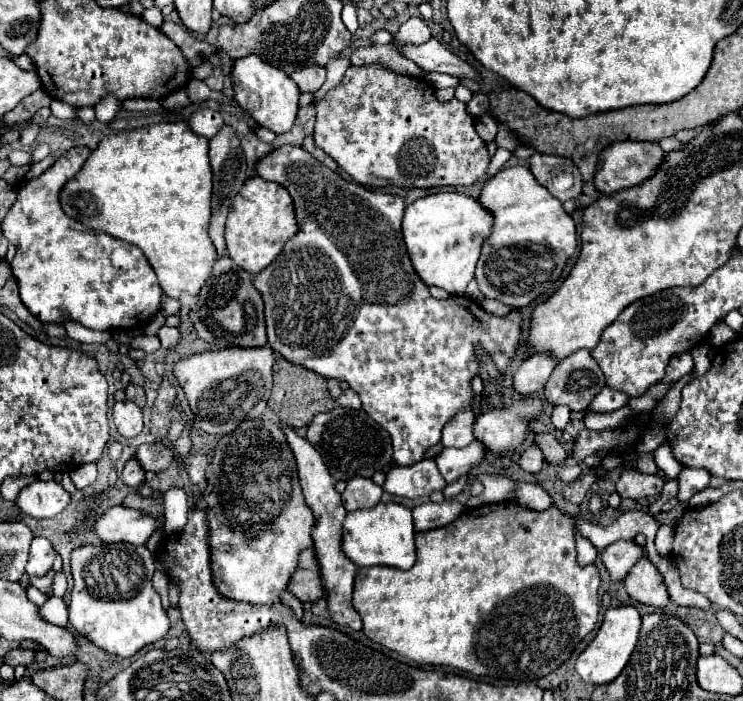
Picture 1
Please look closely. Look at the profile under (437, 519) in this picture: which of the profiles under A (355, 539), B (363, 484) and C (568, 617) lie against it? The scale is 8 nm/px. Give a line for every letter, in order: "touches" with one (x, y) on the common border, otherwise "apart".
A: touches (413, 521)
B: apart
C: touches (444, 525)

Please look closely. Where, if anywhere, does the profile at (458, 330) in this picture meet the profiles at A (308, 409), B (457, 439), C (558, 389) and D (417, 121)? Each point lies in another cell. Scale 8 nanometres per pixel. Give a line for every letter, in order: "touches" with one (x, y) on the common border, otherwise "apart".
A: touches (302, 366)
B: touches (451, 419)
C: apart
D: touches (357, 182)

